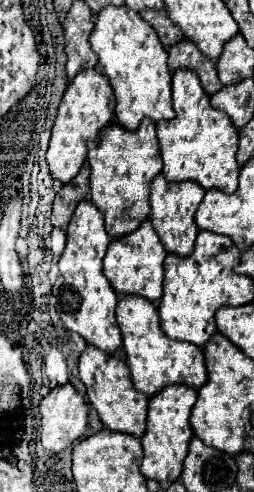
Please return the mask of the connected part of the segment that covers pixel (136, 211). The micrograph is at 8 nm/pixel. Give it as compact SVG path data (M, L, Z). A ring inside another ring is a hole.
M148 118L142 120L136 132L128 132L118 124L104 128L100 142L88 152L90 166L90 200L104 212L106 232L116 240L134 232L148 216L148 190L152 180L162 172L162 156L158 148L156 124Z

